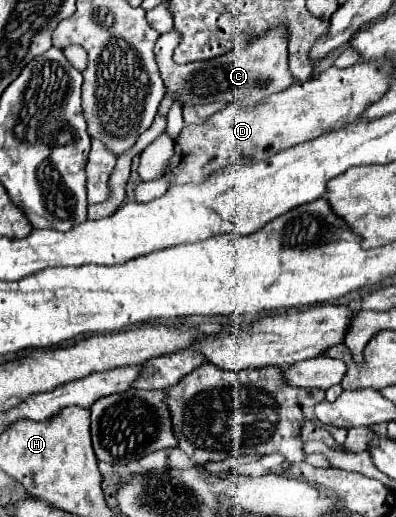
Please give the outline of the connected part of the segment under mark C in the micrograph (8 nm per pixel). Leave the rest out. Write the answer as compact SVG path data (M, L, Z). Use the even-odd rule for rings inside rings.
M283 25L277 29L269 29L269 33L263 33L261 37L247 41L245 45L225 53L223 57L209 59L207 63L177 65L173 61L173 49L177 47L179 39L181 35L175 29L171 29L169 33L163 33L155 45L155 57L167 91L175 93L175 99L181 105L187 105L187 103L199 105L199 103L213 103L213 101L221 101L221 103L245 101L247 105L253 105L293 85L293 75L287 67L289 33L285 33Z

